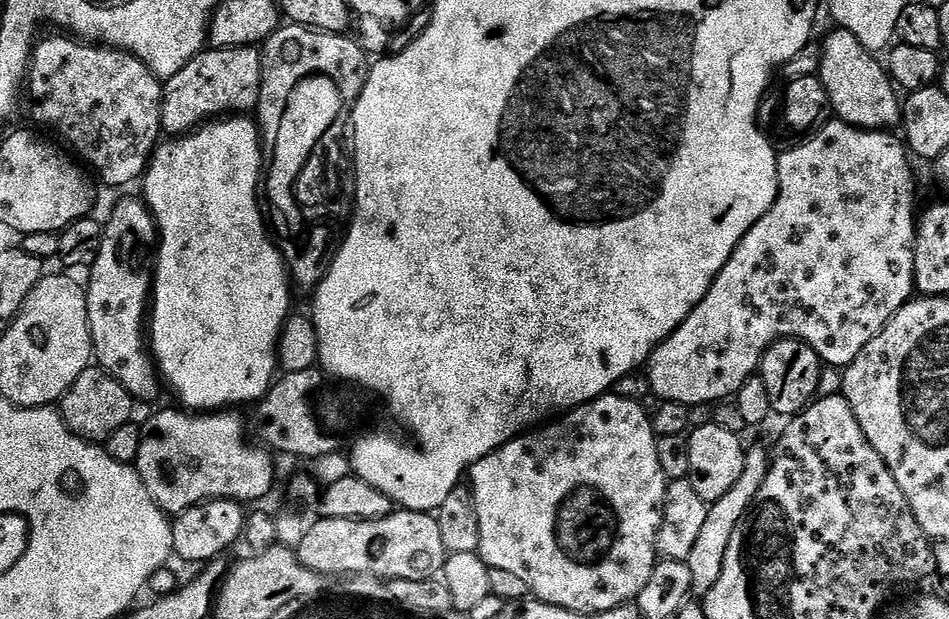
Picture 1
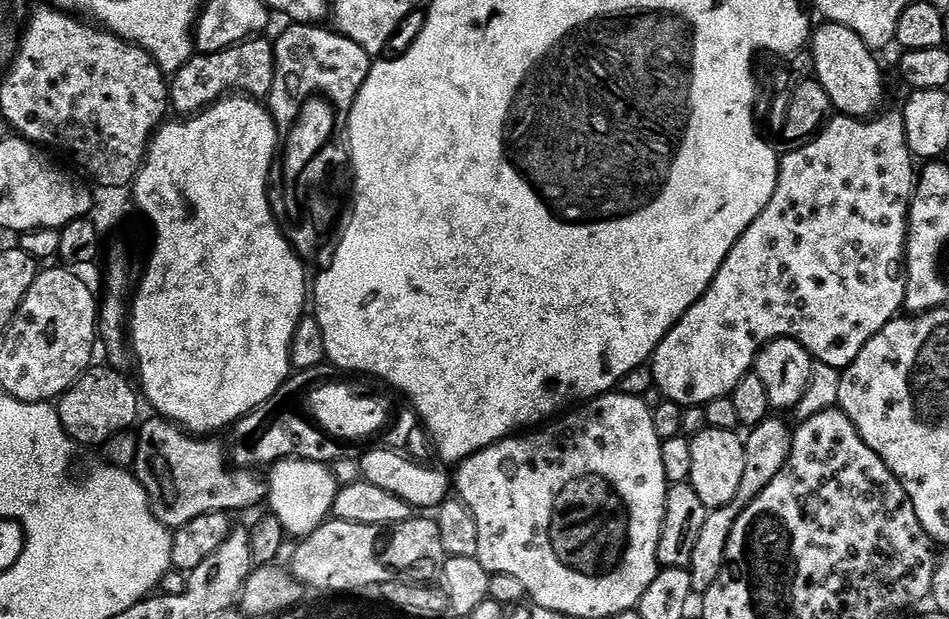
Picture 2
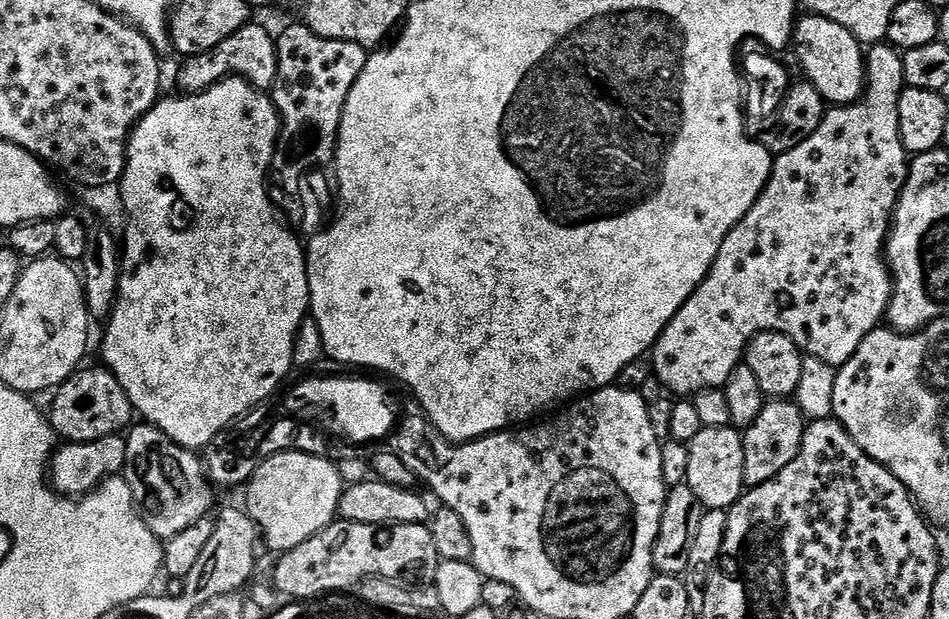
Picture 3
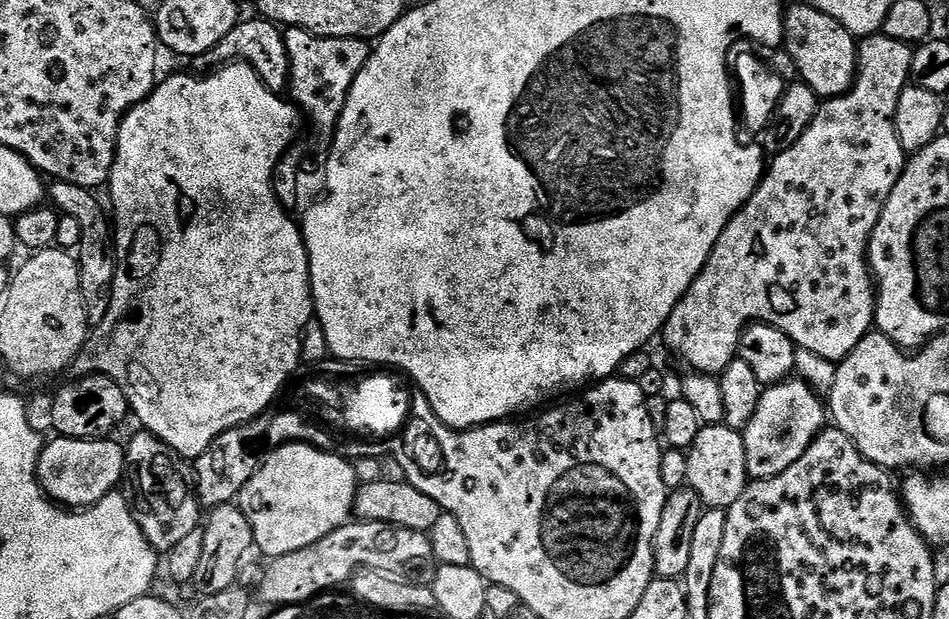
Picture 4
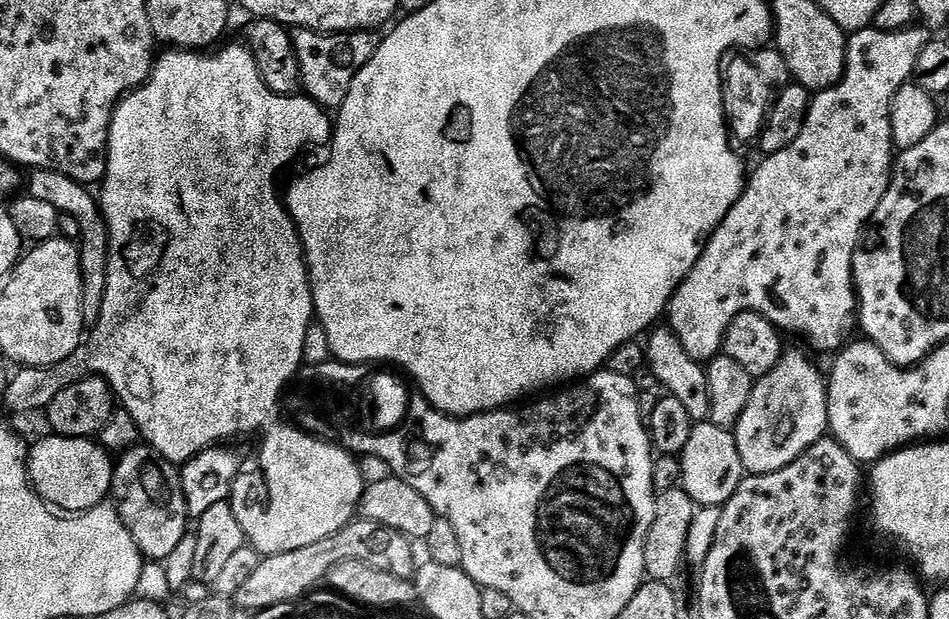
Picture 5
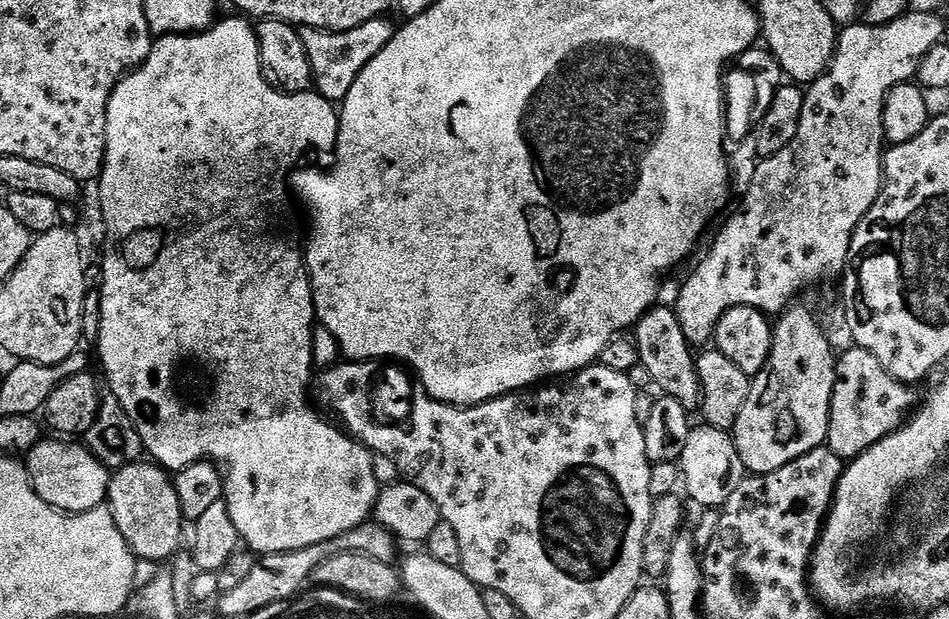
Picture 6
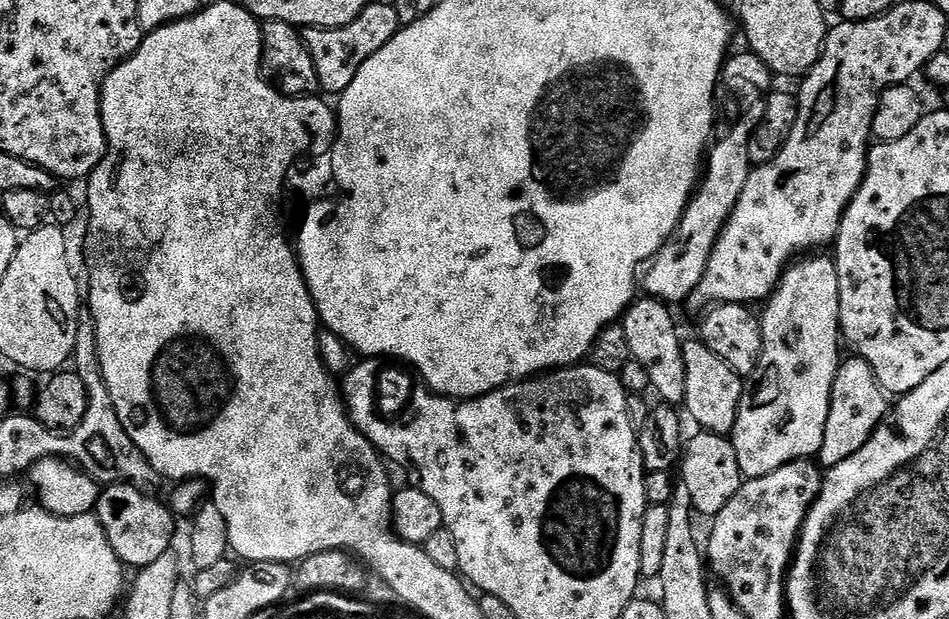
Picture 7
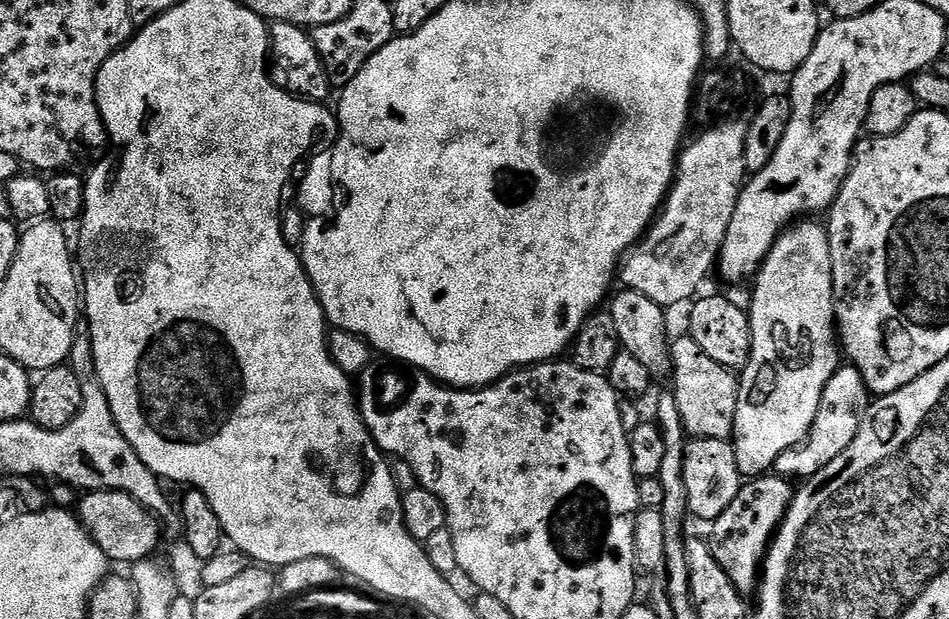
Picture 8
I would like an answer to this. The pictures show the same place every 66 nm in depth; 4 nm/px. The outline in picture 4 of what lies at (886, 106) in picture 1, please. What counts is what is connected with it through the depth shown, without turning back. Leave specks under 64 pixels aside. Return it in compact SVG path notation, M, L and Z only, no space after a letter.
M796 2L793 8L789 7L784 14L784 43L782 48L790 54L797 66L799 79L805 84L809 84L821 98L831 98L842 96L852 89L852 83L856 81L856 50L858 47L857 37L851 36L847 30L830 14L822 14L803 2Z

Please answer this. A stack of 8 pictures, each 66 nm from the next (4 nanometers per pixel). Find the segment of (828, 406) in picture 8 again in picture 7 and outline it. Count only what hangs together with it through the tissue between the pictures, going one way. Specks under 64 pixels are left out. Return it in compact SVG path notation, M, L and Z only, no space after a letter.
M845 359L841 363L838 374L834 378L824 436L821 438L818 451L819 463L825 469L838 466L838 462L842 462L850 454L857 452L872 437L872 431L890 412L889 397L876 381L876 375L870 370L870 366L865 360L851 359Z

